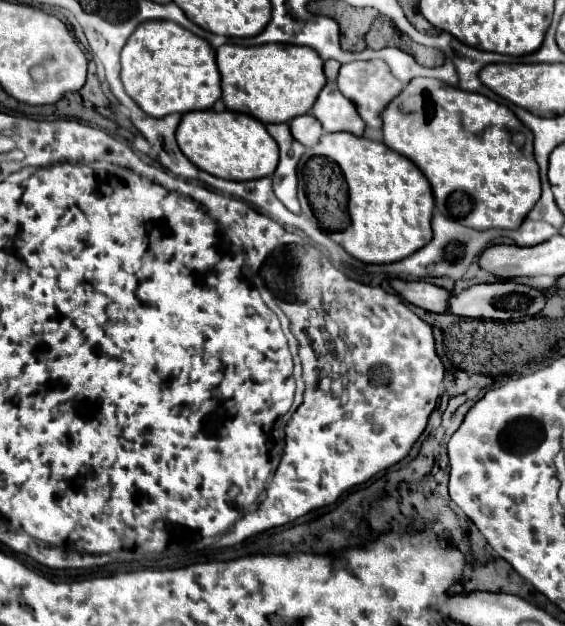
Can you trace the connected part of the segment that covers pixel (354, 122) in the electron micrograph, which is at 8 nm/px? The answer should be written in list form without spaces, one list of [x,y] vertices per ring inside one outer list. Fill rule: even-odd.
[[[326,83],[326,87],[320,91],[312,115],[322,123],[324,131],[336,133],[336,131],[352,131],[352,129],[362,129],[356,131],[354,135],[364,133],[364,121],[360,119],[354,103],[350,103],[336,87],[336,83]]]

